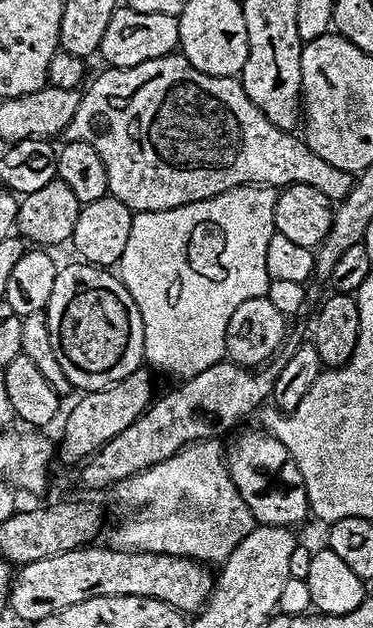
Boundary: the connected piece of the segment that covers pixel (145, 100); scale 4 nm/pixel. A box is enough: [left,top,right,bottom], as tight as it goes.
[63,54,354,213]

